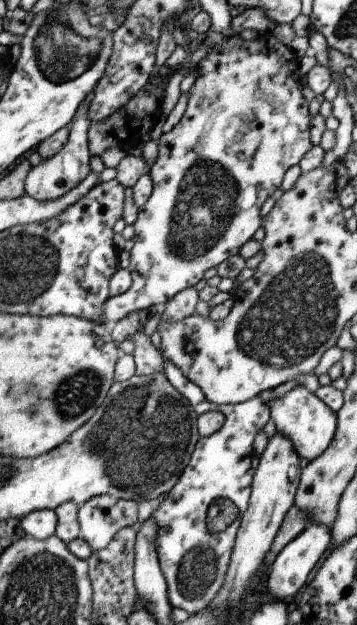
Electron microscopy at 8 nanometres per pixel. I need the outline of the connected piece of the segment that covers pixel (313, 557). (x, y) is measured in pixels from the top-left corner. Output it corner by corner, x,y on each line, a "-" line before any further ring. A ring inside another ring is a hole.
310,523
298,536
295,536
288,544
285,544
285,547
276,555
265,576
268,593
274,599
284,601
286,596
293,596
298,592
298,589
308,578
310,570
318,562
318,558
322,558
322,554
329,548
330,539
331,529
320,523

